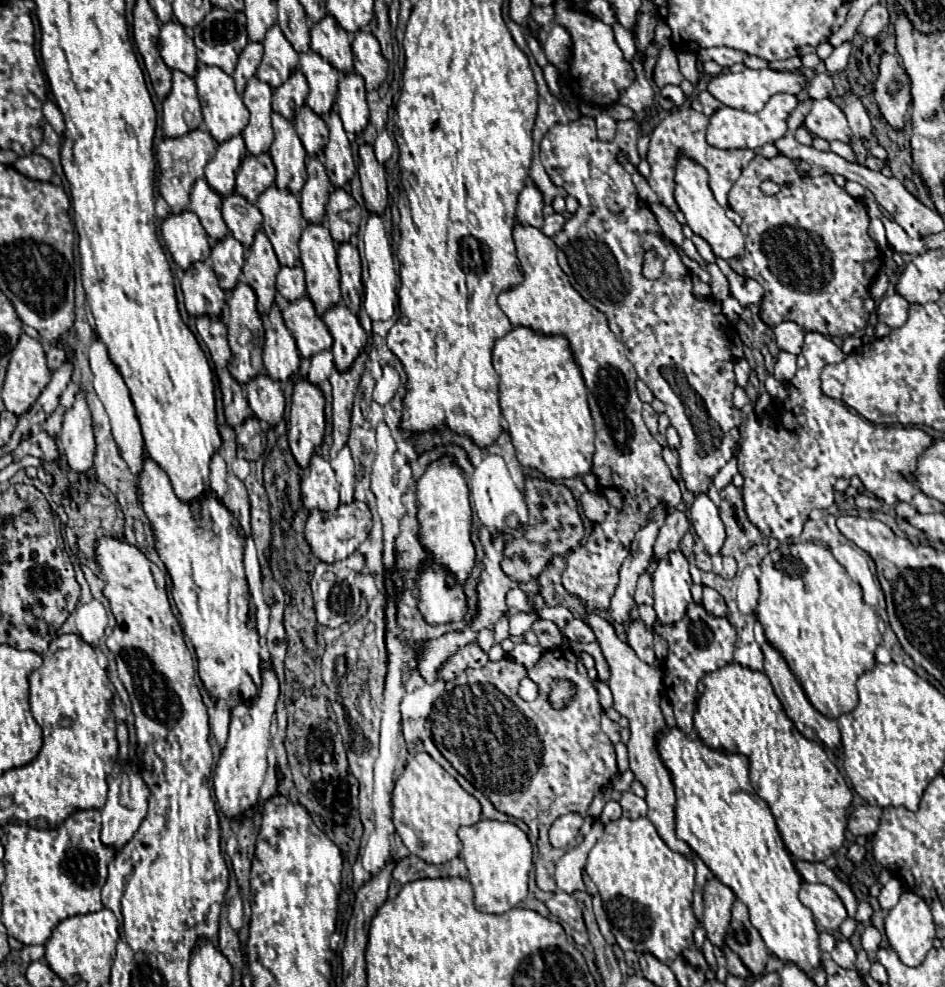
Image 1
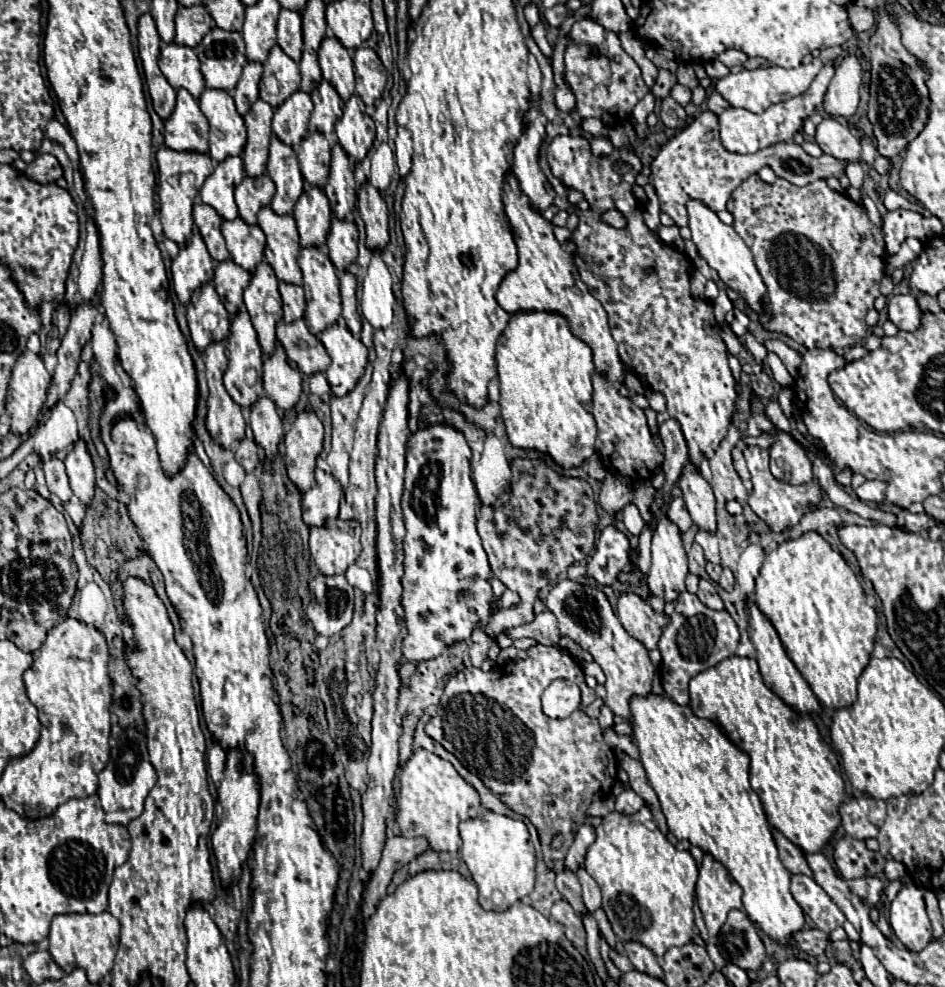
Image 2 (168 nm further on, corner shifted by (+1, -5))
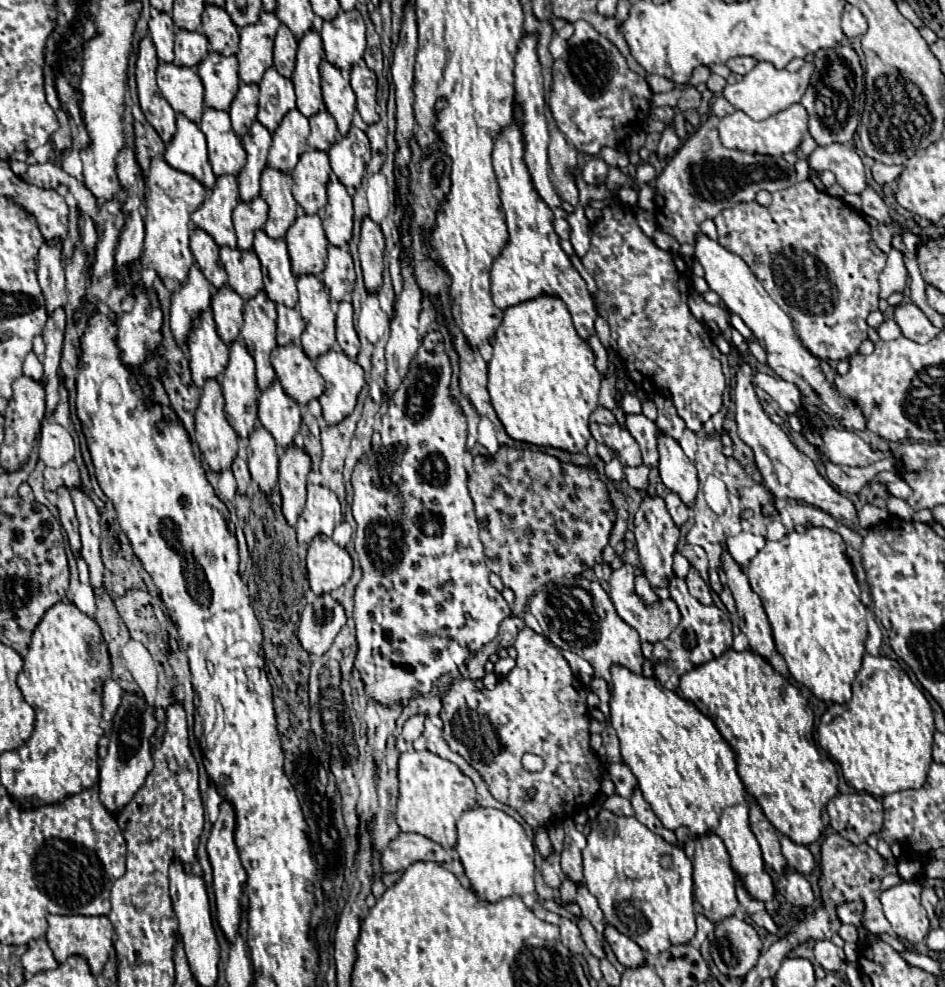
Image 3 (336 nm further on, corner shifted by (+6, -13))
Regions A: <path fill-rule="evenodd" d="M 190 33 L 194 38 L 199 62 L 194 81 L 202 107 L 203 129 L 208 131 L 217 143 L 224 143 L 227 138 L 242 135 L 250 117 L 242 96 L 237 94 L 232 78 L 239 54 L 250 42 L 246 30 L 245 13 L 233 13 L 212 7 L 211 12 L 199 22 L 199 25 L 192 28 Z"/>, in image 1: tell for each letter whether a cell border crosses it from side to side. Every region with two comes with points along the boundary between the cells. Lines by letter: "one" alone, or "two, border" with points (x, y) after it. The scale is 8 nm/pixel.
A: two, border (199, 63), (218, 66), (232, 75)

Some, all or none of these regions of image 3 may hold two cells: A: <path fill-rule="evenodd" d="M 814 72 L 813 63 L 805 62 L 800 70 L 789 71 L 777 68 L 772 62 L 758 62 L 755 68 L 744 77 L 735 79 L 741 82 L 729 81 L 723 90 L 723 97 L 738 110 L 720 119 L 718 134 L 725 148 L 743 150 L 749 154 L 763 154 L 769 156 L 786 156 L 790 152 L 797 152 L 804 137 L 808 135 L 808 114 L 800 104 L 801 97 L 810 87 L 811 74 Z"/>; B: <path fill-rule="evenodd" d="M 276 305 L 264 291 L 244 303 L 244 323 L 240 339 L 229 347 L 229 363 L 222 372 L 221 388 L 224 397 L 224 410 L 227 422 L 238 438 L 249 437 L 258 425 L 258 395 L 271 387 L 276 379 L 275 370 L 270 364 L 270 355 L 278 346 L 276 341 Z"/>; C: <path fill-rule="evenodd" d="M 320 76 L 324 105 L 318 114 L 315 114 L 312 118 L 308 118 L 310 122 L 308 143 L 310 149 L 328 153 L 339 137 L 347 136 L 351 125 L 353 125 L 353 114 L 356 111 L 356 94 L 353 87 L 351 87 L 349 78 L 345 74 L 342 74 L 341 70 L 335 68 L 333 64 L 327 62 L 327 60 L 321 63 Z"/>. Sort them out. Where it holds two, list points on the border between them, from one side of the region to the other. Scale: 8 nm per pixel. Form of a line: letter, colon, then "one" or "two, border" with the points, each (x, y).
A: two, border (799, 103), (792, 103), (785, 109), (759, 120), (752, 119), (738, 109)
B: two, border (239, 339), (254, 361), (256, 386), (259, 391)
C: two, border (323, 105), (336, 124), (339, 136)

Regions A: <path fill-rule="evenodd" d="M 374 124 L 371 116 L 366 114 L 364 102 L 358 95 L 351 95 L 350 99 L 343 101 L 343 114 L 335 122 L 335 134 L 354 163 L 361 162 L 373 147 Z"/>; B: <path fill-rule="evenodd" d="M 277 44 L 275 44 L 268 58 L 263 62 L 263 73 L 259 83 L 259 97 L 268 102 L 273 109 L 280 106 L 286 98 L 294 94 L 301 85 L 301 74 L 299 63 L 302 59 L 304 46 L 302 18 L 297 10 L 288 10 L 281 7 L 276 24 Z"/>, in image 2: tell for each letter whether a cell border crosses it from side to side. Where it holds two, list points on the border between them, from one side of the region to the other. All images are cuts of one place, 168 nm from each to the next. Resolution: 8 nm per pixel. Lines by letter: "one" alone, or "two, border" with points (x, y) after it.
A: one
B: two, border (277, 45), (288, 54), (298, 63)

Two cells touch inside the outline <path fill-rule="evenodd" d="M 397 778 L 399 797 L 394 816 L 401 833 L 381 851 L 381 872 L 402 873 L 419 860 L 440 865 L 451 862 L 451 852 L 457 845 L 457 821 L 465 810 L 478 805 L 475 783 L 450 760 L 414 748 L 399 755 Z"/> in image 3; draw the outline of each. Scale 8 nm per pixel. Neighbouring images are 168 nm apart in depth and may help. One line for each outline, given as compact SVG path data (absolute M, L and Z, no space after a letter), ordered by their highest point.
M411 748L408 751L402 752L398 757L397 778L399 780L399 797L397 803L397 811L394 814L399 829L402 832L414 832L422 834L437 842L447 849L454 849L457 845L457 821L461 819L461 815L465 810L475 808L478 805L476 800L477 792L473 780L466 776L457 765L450 760L441 758L427 749L420 751Z
M402 832L391 840L381 851L380 865L382 873L393 873L407 870L413 862L433 861L440 865L451 862L452 849L444 848L430 838L414 832Z

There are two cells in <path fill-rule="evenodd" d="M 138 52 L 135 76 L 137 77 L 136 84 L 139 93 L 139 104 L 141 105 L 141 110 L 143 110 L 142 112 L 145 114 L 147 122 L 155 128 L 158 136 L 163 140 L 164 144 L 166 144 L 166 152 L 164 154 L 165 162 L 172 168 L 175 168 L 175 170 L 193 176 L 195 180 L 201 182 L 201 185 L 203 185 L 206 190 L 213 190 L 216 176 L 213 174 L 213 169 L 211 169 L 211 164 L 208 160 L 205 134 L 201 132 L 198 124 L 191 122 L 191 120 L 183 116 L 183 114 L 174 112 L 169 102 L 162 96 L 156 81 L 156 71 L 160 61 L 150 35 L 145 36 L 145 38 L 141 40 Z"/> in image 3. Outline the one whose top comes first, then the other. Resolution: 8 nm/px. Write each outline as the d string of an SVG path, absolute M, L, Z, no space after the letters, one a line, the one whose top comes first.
M150 35L141 40L138 52L135 76L141 110L164 144L169 144L177 131L176 112L158 88L156 71L160 61Z
M176 113L176 134L166 144L164 159L169 166L193 176L208 191L215 187L216 176L208 160L205 134L183 114Z

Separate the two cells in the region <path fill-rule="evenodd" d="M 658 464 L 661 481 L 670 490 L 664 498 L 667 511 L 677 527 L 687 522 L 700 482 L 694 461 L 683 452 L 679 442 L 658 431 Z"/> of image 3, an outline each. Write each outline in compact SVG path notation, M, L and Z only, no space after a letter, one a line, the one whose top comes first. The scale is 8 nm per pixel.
M658 431L657 451L656 467L661 481L671 492L676 492L687 507L691 508L700 488L694 461L686 456L679 442L664 431Z
M671 492L667 494L664 498L667 506L667 511L671 514L673 522L677 527L681 527L682 524L687 522L691 514L691 508L687 507L687 504L681 500L681 497L677 495L676 492Z

